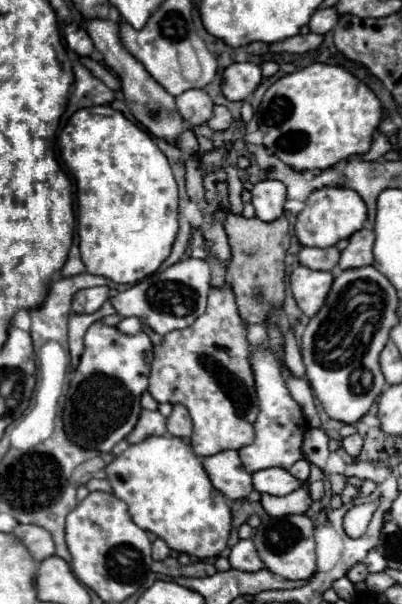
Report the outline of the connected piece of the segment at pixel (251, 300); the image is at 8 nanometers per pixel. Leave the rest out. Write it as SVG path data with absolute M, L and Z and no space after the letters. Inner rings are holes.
M223 207L215 211L215 219L223 225L231 247L231 261L227 263L225 281L231 283L241 319L247 323L265 323L267 317L283 307L285 301L285 269L283 259L289 249L289 225L285 217L271 223L259 219L245 219Z

